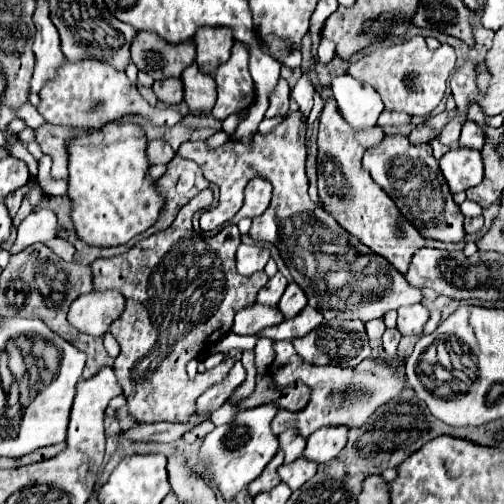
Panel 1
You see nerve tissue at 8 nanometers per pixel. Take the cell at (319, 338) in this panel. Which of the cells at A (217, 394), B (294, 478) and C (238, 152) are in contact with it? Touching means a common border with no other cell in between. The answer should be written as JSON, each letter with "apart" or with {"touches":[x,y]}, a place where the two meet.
{"A":"apart","B":"apart","C":{"touches":[337,319]}}

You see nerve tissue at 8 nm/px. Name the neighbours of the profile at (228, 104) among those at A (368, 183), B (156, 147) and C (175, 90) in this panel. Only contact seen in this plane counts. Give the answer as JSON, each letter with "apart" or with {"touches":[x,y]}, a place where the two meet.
{"A":"apart","B":"apart","C":"apart"}

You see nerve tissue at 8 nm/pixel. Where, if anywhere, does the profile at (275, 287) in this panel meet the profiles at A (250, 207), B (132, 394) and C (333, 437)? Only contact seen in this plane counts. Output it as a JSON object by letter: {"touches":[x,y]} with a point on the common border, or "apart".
{"A":"apart","B":{"touches":[261,289]},"C":"apart"}

